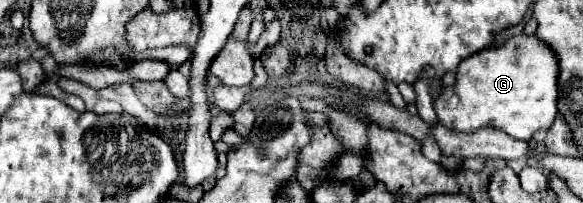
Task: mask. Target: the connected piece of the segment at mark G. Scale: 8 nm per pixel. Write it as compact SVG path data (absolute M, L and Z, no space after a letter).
M515 35L499 47L485 47L461 61L453 89L443 87L435 99L437 121L461 133L493 127L529 141L535 131L549 129L557 115L557 75L557 59L545 43L533 35Z

